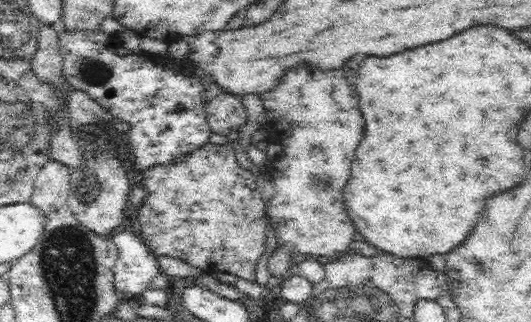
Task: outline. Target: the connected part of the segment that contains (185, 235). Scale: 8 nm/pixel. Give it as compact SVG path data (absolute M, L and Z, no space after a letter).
M208 143L173 165L153 166L141 173L142 180L139 183L146 196L137 210L138 221L135 230L156 257L176 256L206 273L230 273L248 282L256 280L258 260L266 252L267 240L262 220L264 202L260 200L260 192L256 188L258 176L238 164L231 144L220 146Z

